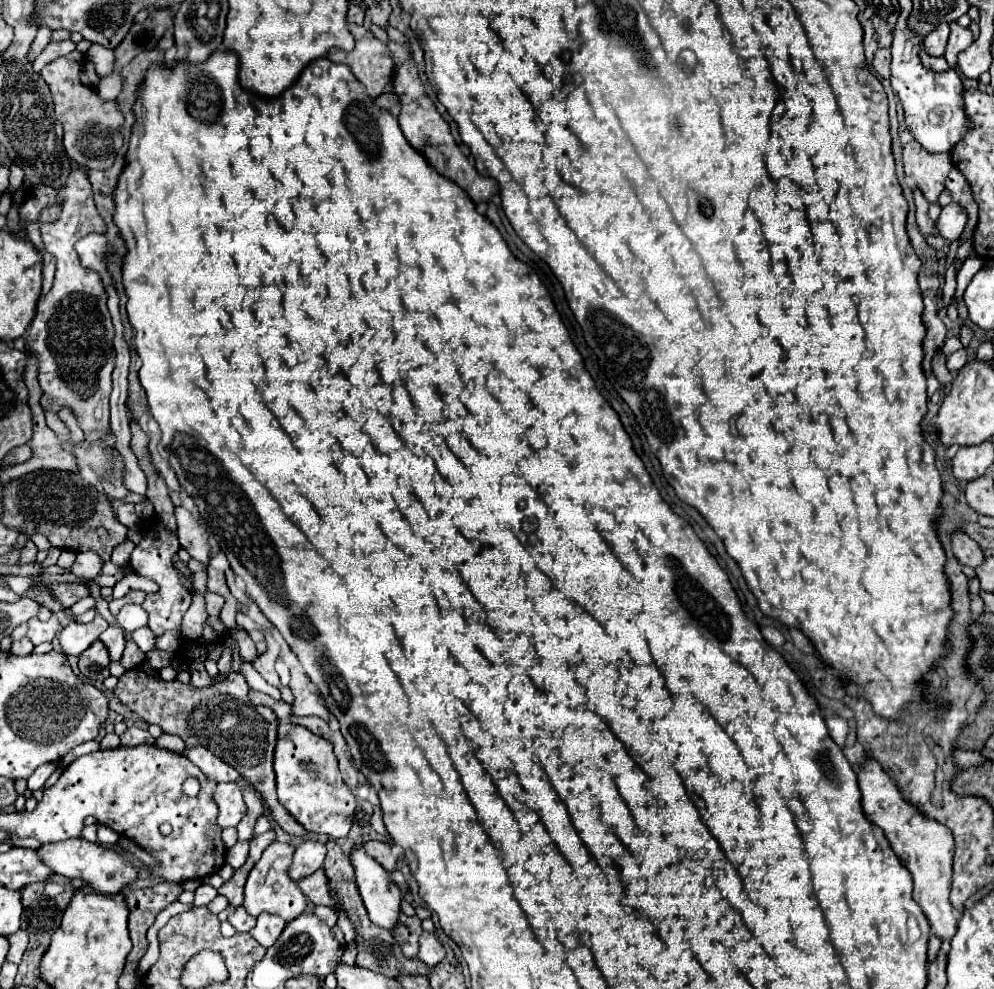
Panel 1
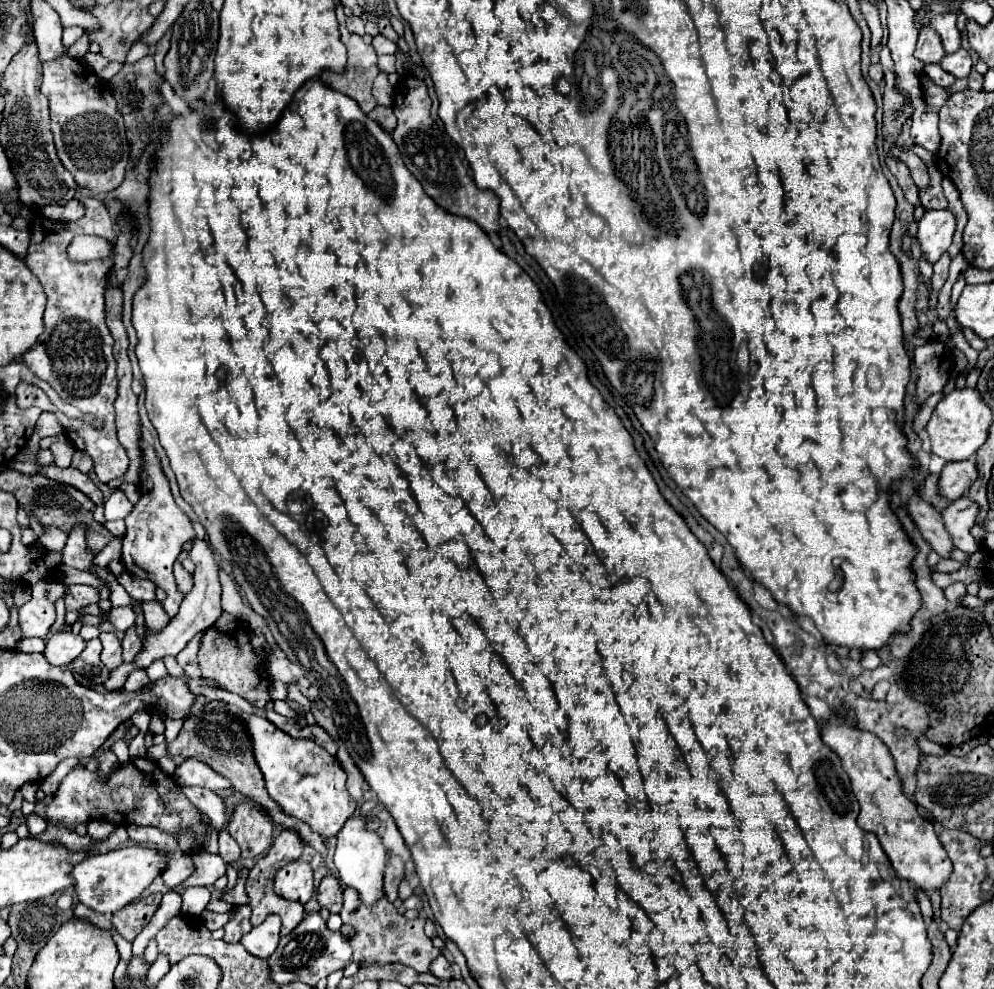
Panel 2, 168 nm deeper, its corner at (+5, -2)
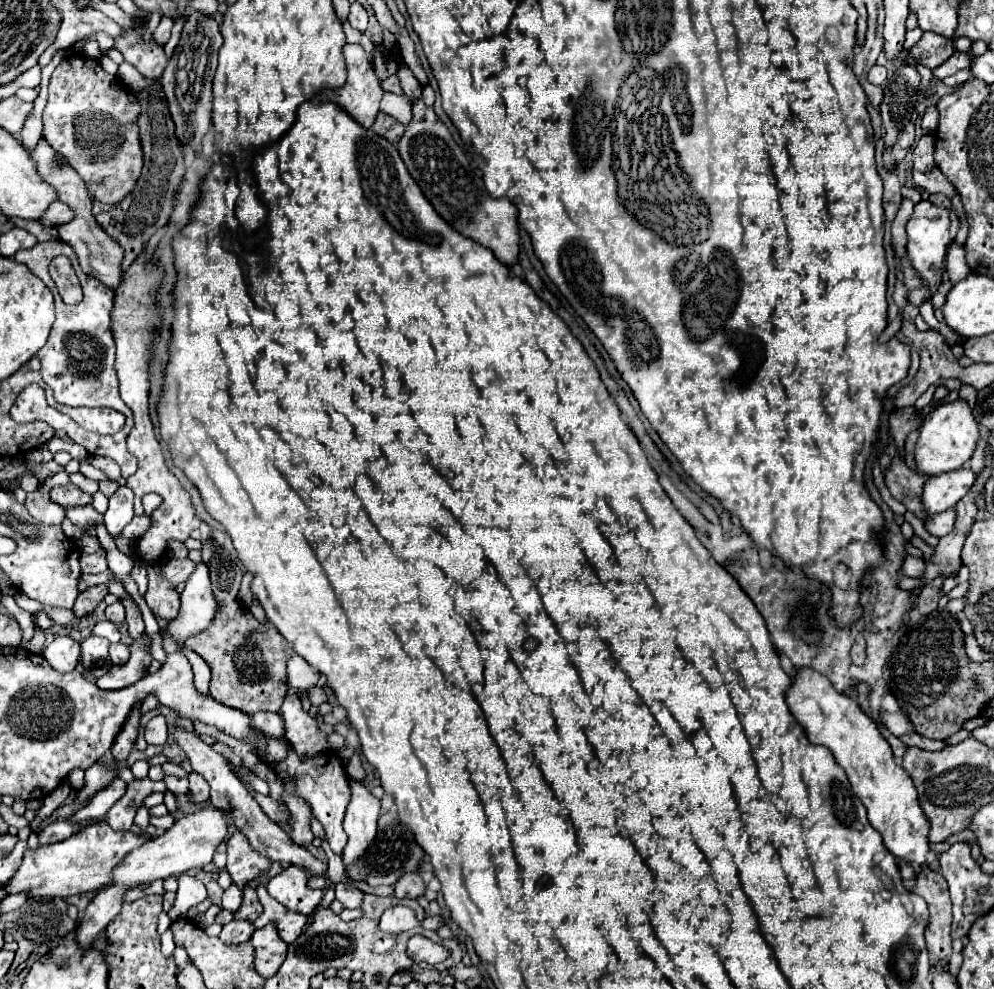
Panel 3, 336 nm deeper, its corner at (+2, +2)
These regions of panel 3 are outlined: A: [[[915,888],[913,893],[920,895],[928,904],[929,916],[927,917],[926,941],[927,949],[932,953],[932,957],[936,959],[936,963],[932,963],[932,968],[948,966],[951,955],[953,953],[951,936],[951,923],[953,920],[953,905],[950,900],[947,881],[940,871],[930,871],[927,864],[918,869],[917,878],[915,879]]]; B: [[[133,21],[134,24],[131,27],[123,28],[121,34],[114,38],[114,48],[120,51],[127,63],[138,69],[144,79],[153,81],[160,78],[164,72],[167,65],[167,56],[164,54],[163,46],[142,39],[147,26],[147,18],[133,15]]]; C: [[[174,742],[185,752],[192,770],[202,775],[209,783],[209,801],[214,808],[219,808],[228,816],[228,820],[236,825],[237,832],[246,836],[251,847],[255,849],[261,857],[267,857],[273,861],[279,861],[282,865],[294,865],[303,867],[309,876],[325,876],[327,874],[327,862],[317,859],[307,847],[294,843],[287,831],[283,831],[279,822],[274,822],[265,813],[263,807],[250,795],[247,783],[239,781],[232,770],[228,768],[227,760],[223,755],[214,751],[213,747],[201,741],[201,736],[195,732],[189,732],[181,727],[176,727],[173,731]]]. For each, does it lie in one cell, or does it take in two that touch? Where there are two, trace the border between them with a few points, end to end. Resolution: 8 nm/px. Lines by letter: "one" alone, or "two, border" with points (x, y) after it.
A: one
B: one
C: one

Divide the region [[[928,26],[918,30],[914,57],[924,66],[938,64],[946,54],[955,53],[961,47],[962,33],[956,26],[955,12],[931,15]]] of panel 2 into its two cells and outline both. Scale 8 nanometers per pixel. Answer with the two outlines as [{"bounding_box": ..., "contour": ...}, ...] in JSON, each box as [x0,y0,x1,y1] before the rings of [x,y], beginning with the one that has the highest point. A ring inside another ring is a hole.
[{"bounding_box":[928,12,962,54],"contour":[[[955,12],[931,15],[928,23],[928,26],[940,37],[940,43],[942,43],[946,54],[955,53],[962,48],[962,33],[956,26]]]},{"bounding_box":[914,26,946,66],"contour":[[[922,26],[922,29],[918,30],[914,57],[924,63],[924,66],[938,64],[946,57],[946,51],[940,43],[940,37],[929,26]]]}]

